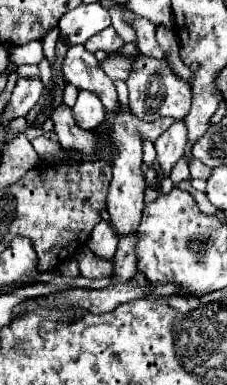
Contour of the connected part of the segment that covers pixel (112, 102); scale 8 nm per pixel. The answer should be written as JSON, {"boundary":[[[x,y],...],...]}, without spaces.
{"boundary":[[[76,44],[68,50],[62,64],[62,72],[66,82],[74,84],[76,88],[94,92],[108,112],[116,108],[118,96],[112,80],[104,74],[100,60],[96,60],[96,56],[88,52],[82,44]]]}

